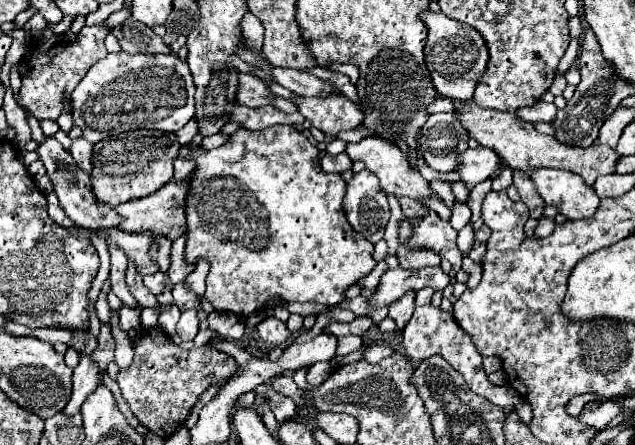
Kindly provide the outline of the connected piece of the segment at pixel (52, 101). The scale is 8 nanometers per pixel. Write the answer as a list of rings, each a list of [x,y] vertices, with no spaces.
[[[95,25],[95,27],[83,27],[77,41],[71,43],[57,43],[53,45],[47,53],[35,53],[29,61],[31,71],[27,75],[23,75],[23,85],[19,91],[19,99],[17,103],[25,109],[29,109],[37,119],[57,119],[63,107],[63,93],[67,91],[67,95],[75,89],[75,85],[85,77],[87,69],[103,59],[107,55],[107,49],[103,45],[105,35],[109,33],[107,27],[103,25]]]

